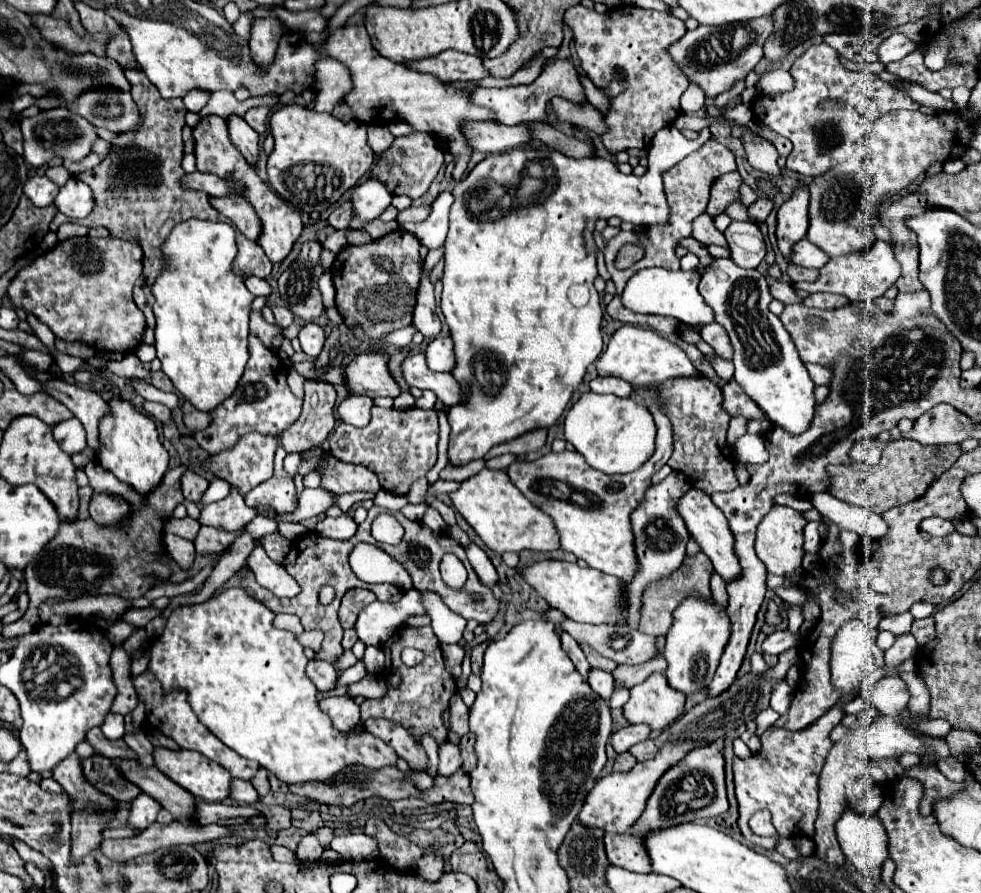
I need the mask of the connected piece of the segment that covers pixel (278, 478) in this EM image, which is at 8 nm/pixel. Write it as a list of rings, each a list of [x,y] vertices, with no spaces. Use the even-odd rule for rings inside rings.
[[[277,450],[275,454],[275,470],[273,476],[265,482],[261,482],[261,486],[255,486],[247,496],[245,502],[249,506],[257,506],[257,504],[269,504],[273,506],[279,514],[291,514],[297,510],[299,502],[297,502],[297,492],[295,492],[295,484],[293,478],[285,472],[283,468],[283,458],[285,458],[285,450]]]

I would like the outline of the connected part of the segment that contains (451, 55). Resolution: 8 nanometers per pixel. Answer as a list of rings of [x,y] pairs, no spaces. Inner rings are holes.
[[[445,50],[437,58],[413,62],[409,64],[409,68],[429,72],[441,78],[443,82],[455,82],[455,80],[469,82],[469,80],[483,80],[491,76],[491,72],[483,66],[483,60],[479,56],[471,56],[455,50]]]

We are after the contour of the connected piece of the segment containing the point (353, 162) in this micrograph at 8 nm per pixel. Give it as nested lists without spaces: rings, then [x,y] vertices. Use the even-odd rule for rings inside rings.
[[[293,104],[293,106],[279,108],[271,116],[269,130],[275,138],[275,148],[267,160],[267,174],[269,174],[269,184],[281,198],[285,198],[285,194],[287,194],[281,172],[289,170],[291,166],[307,164],[307,162],[333,166],[341,176],[341,184],[336,191],[341,195],[345,190],[359,184],[359,180],[369,172],[369,168],[375,162],[375,154],[367,144],[365,124],[359,124],[353,120],[345,124],[345,122],[333,118],[331,114],[317,114],[309,108]]]

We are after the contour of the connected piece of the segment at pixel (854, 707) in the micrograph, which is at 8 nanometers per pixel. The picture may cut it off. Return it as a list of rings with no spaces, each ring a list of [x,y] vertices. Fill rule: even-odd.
[[[853,698],[851,702],[845,702],[845,704],[841,706],[841,710],[843,710],[843,714],[859,714],[865,706],[867,706],[865,698]]]

